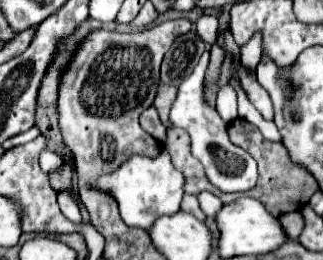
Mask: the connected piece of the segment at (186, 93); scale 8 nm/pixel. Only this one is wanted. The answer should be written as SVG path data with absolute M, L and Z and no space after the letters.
M206 51L196 65L194 73L184 79L184 83L178 89L176 101L170 109L170 123L172 127L182 127L188 131L192 139L192 155L204 165L206 177L212 185L216 185L224 193L238 193L238 191L250 191L256 185L256 161L240 147L234 147L226 133L226 123L220 119L220 115L206 105L204 99L204 73L210 61L210 51Z

